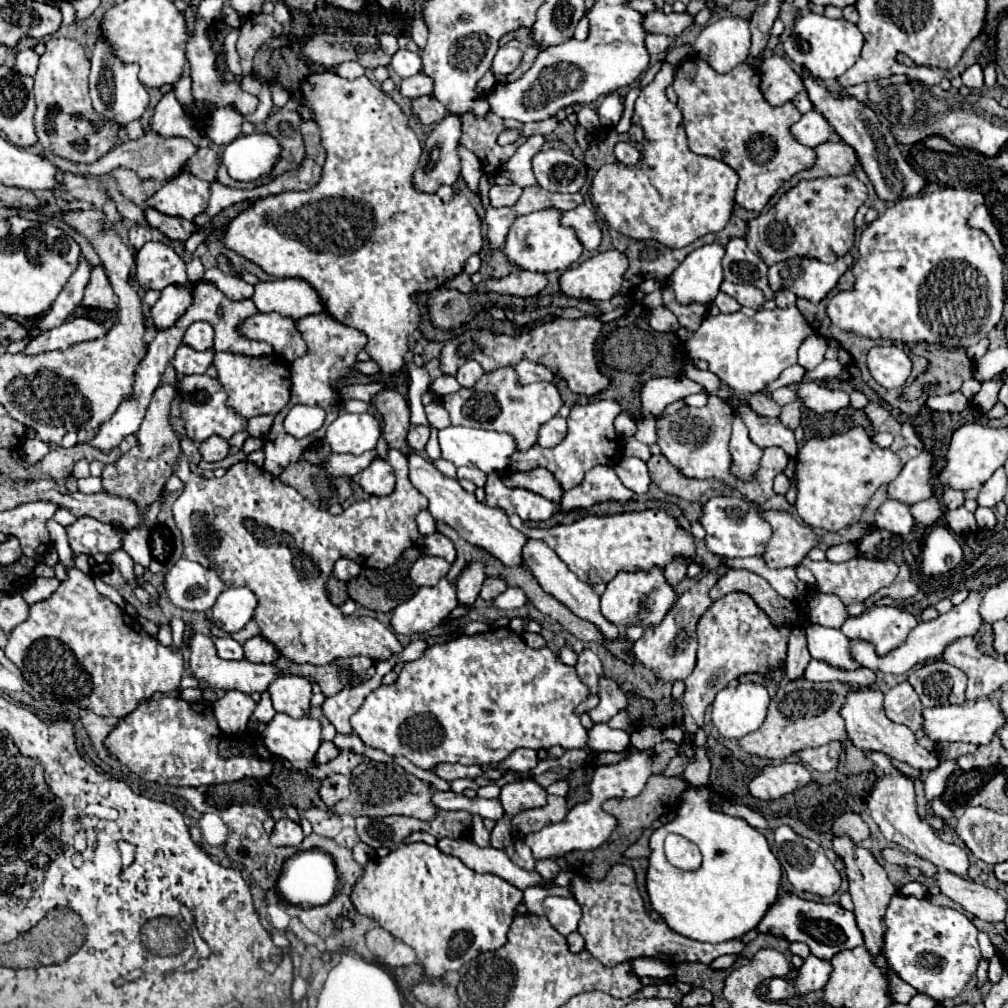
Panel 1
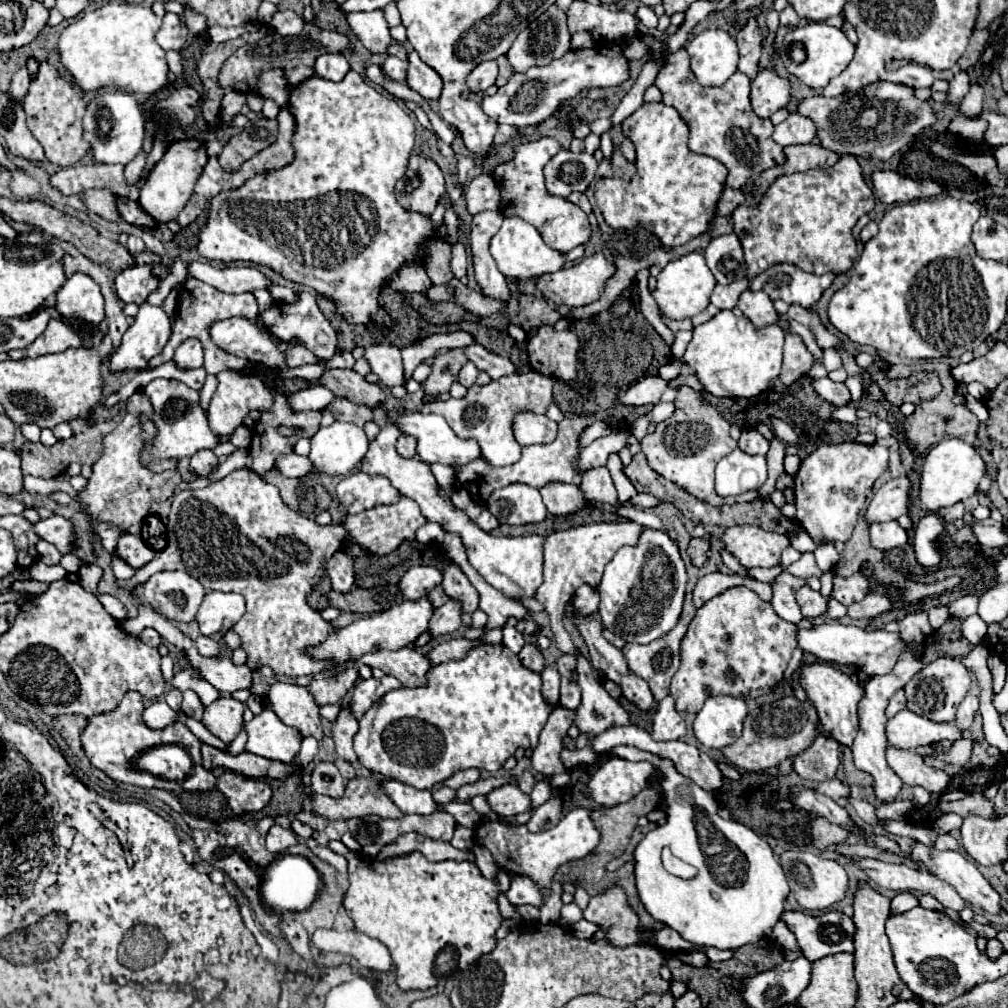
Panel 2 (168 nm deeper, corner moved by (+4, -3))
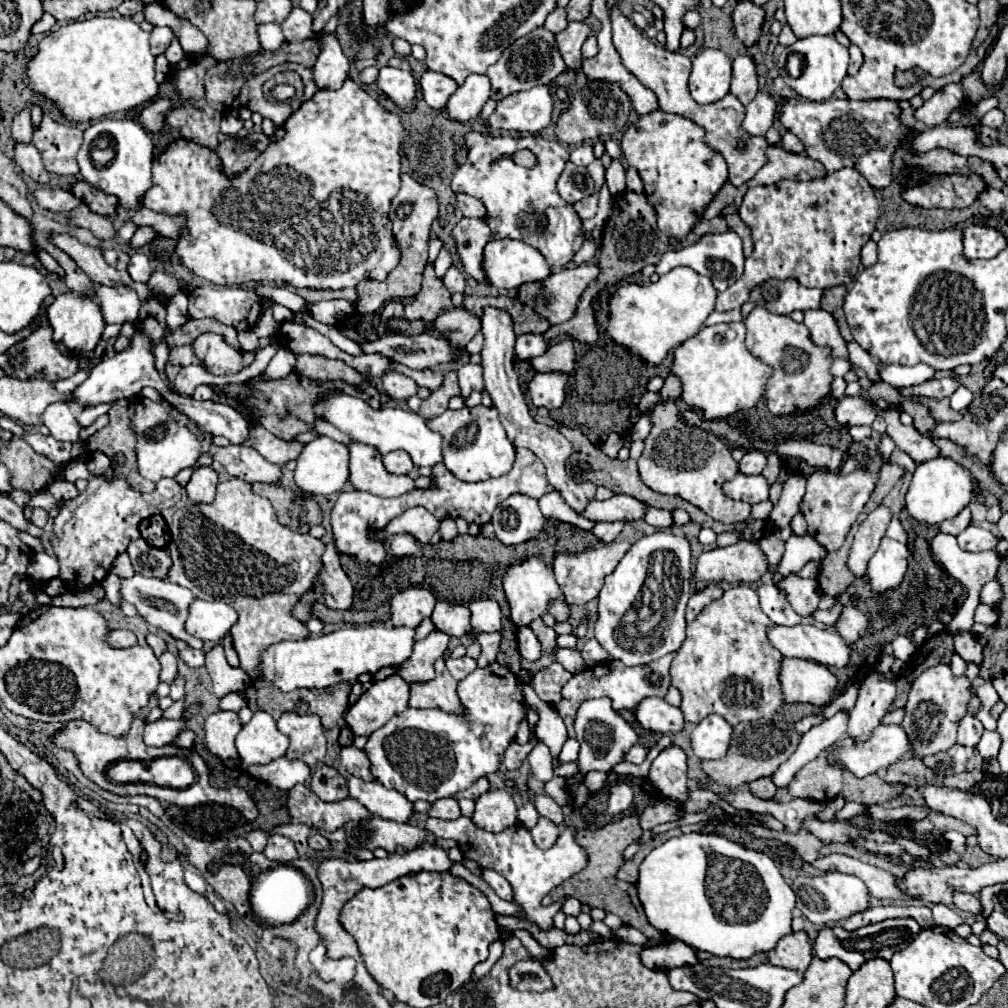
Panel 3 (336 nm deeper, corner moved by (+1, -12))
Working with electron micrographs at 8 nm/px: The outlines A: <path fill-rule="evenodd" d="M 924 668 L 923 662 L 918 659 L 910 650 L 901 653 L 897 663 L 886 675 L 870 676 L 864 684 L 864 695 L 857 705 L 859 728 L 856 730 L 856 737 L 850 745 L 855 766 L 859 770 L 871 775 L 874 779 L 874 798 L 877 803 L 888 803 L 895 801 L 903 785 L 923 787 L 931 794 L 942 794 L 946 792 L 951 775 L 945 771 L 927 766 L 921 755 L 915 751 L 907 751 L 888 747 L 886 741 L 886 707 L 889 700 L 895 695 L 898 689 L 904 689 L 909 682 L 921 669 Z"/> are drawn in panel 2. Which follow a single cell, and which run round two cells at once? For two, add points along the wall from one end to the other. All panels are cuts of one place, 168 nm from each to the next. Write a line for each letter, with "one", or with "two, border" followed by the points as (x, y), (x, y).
A: two, border (888, 747), (885, 750), (886, 760), (890, 768), (904, 784)

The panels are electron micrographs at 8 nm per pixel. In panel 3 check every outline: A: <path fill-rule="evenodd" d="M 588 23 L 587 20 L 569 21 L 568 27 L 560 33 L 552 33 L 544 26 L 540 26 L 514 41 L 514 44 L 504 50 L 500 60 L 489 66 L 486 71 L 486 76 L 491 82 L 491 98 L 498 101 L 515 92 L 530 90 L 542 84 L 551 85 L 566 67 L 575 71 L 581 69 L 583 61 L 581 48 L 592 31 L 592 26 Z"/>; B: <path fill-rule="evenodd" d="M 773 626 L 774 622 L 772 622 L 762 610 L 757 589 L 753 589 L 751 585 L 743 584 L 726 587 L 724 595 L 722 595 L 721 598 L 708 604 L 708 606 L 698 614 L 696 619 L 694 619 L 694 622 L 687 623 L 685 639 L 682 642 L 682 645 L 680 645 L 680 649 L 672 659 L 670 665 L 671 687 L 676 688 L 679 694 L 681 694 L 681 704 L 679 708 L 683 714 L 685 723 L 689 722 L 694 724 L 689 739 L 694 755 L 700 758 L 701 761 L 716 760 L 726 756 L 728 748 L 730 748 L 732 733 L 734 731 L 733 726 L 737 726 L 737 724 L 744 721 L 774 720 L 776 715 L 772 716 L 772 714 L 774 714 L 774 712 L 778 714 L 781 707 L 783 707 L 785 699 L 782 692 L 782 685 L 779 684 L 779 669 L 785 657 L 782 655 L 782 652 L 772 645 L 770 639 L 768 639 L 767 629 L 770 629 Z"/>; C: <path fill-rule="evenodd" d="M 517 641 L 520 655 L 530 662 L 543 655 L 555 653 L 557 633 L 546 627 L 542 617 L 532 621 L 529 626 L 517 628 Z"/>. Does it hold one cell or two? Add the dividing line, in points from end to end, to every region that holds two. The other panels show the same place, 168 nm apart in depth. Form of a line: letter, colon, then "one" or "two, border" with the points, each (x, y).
A: two, border (555, 33), (554, 41), (557, 44), (561, 58), (567, 66)
B: two, border (694, 724), (710, 713), (717, 713), (732, 727)
C: two, border (529, 626), (541, 644), (543, 654)

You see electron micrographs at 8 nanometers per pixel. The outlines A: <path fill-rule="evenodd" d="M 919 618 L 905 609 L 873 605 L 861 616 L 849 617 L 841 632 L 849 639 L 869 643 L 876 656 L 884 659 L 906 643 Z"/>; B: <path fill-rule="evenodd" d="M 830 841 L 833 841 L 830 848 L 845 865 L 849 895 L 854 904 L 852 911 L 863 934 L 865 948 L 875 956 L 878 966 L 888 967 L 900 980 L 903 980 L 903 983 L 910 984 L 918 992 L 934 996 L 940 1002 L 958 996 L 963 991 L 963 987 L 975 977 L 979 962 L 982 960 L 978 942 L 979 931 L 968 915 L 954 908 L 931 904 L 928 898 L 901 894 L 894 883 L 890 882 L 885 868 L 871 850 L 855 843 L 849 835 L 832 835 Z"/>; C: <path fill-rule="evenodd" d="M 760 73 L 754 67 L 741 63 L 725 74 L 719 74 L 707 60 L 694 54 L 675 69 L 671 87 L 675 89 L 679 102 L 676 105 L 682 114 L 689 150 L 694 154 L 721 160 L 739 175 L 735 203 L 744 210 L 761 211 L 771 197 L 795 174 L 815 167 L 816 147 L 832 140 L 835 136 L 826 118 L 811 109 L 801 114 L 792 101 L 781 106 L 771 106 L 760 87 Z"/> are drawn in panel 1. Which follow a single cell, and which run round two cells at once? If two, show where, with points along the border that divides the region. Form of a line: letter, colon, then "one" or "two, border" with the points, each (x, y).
A: one
B: two, border (898, 891), (890, 898), (883, 916), (884, 928), (879, 945), (879, 953), (887, 966)
C: two, border (801, 114), (799, 119), (790, 128), (790, 132), (801, 143), (809, 145), (813, 149)

